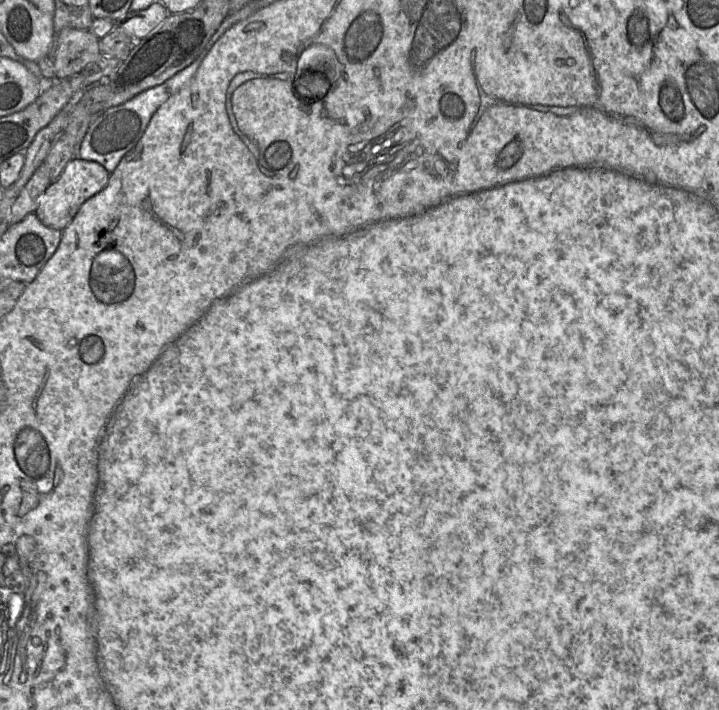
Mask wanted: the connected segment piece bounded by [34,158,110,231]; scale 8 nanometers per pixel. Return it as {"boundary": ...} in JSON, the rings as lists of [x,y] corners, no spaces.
{"boundary":[[[73,158],[67,163],[59,178],[52,182],[40,197],[34,213],[43,225],[62,231],[72,221],[81,205],[105,188],[109,177],[110,173],[101,164]]]}

